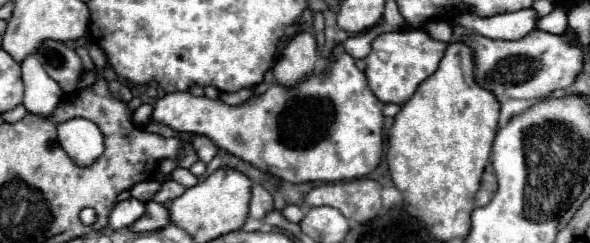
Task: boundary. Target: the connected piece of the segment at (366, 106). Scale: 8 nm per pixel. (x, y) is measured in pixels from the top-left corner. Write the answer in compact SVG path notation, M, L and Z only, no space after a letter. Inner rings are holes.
M335 46L333 54L335 64L331 64L327 76L313 74L293 88L273 84L263 96L251 98L241 106L227 106L207 96L197 98L189 92L167 94L155 104L151 122L165 124L177 132L207 136L229 154L291 184L363 178L373 172L381 160L383 102L375 100L363 72L341 46ZM267 140L279 140L293 148L293 164L289 170L269 168L259 160L261 146Z

